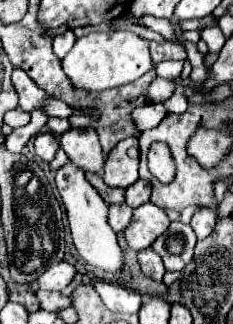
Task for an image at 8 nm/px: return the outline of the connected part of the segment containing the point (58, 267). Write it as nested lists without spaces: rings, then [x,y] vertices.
[[[58,262],[50,266],[42,276],[38,276],[38,284],[42,290],[64,290],[76,276],[76,268],[68,262]]]

